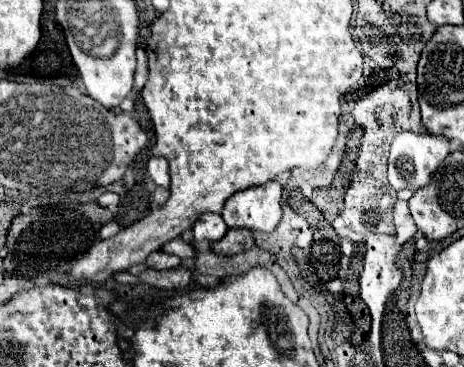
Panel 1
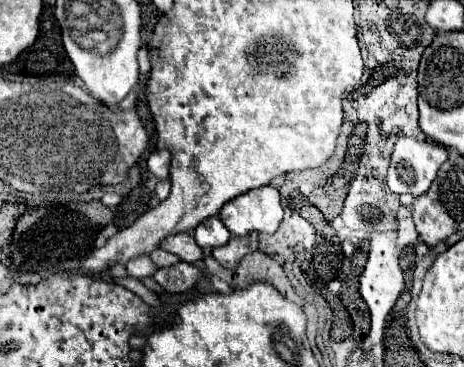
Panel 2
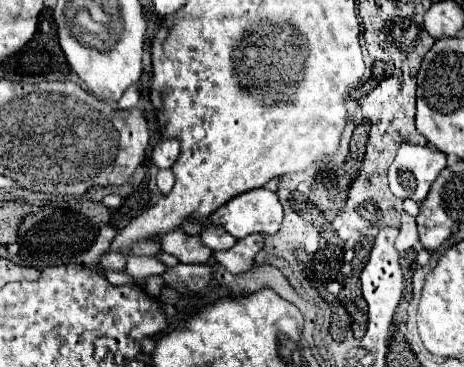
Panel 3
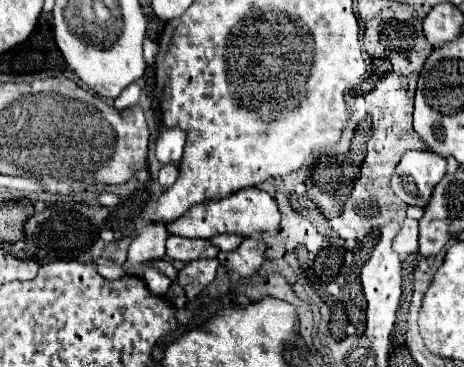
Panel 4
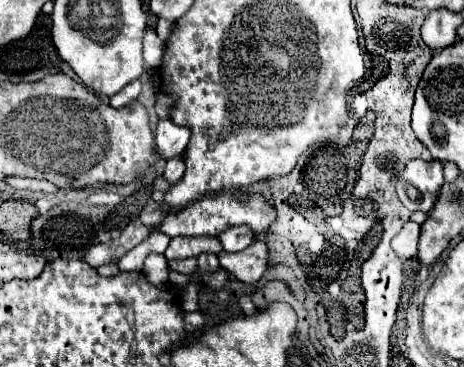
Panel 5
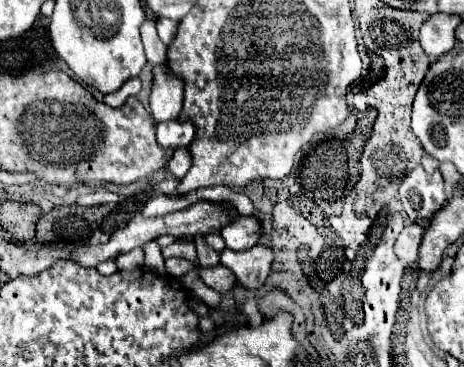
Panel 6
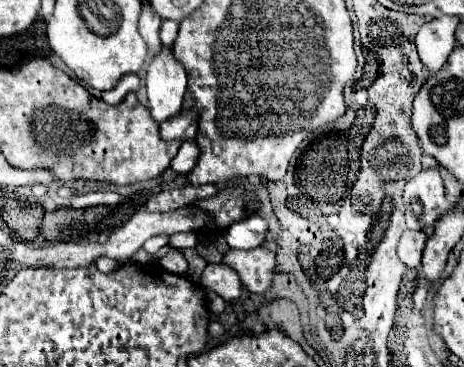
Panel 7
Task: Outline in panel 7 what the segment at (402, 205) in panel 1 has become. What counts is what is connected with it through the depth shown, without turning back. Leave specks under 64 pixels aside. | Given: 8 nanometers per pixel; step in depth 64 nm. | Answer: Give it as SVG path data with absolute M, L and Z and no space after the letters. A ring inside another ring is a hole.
M406 230L398 242L398 258L410 266L418 268L420 258L422 258L422 248L426 242L426 234L420 230Z

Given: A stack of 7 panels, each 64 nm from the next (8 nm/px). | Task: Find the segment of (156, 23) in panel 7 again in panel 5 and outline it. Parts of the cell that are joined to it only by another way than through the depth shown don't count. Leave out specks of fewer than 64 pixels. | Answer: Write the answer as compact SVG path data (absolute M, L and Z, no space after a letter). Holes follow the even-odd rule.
M146 28L146 34L144 34L144 60L146 60L146 64L150 68L160 66L162 54L164 54L164 42L156 36L156 32L152 28Z

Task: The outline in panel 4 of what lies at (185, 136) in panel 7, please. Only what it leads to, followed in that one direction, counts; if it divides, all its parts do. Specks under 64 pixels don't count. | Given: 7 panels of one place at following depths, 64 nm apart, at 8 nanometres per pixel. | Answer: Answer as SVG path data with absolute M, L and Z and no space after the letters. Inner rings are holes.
M160 126L160 136L156 140L156 158L160 164L178 164L182 158L184 140L182 130Z

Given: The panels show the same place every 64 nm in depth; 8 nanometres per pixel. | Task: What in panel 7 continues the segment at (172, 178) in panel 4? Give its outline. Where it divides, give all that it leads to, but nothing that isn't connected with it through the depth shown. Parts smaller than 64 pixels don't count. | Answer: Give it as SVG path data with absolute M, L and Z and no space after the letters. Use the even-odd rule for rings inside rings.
M194 140L192 142L184 142L180 146L180 150L178 150L178 154L174 156L170 168L174 172L178 172L178 174L188 174L194 168L196 158L198 158L198 146L196 146L196 142Z

